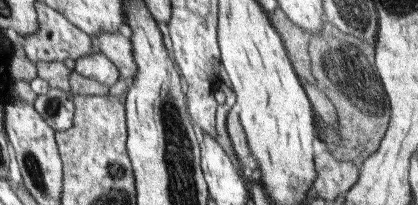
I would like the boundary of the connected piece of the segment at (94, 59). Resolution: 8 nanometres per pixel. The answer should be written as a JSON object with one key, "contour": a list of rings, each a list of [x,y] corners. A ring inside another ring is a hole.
{"contour":[[[92,53],[77,58],[74,70],[86,78],[96,80],[109,87],[121,80],[118,66],[106,58],[104,53]]]}

